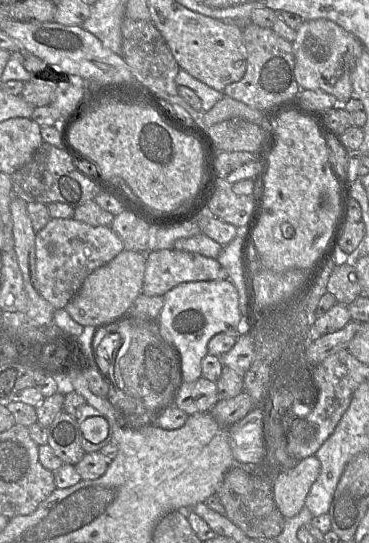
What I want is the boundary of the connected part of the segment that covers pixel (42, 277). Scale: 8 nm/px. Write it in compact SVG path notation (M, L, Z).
M51 219L35 235L37 290L55 309L63 309L94 270L109 263L123 250L124 244L111 226L94 227L75 219Z

